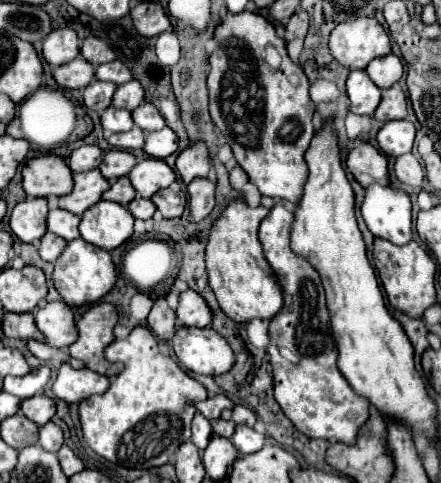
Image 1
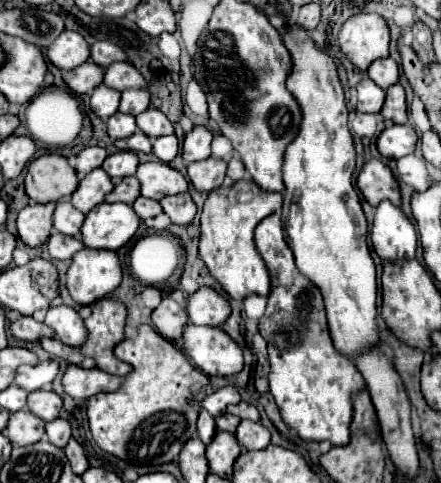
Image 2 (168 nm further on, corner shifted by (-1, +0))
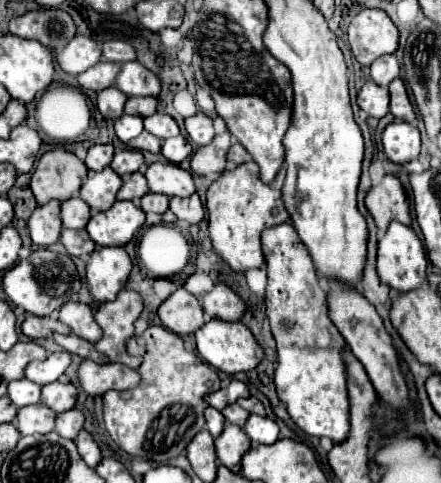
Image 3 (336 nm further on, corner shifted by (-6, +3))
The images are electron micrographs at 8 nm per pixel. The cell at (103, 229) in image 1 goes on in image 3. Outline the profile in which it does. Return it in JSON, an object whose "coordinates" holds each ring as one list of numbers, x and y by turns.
{"coordinates":[[116,201,110,209,94,213,88,221,88,235,96,245,126,245,144,225,144,211,132,201]]}

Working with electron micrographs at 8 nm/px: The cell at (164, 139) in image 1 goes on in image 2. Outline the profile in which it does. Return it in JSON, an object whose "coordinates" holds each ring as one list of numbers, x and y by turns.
{"coordinates":[[175,136,155,138,155,140,153,140,153,154,155,154,161,162,169,164,169,162,179,154,179,142,177,142,177,138,175,138]]}

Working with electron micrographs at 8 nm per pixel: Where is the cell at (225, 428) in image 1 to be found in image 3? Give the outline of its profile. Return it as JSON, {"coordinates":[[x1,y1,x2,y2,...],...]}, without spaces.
{"coordinates":[[230,405,230,407,226,407,224,411,222,411,222,415,226,417,226,421,228,423,232,423,232,425,238,425,238,427,244,427,244,423,246,423,246,419,248,419,248,411,246,409,242,409,240,405]]}

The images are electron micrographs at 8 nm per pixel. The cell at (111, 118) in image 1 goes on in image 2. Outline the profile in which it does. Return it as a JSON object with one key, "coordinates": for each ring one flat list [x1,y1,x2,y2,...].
{"coordinates":[[117,112,107,120,107,130,109,130,109,136,113,140,129,138,129,134,133,134,137,130,137,124,135,124,135,118,131,114]]}

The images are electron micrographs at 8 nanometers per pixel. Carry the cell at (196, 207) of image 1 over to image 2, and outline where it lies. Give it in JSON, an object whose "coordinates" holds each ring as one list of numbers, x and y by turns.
{"coordinates":[[213,156,205,158,205,162,193,162,187,166,191,184,203,192,211,192,211,190,219,188,223,184,225,170,227,170,227,162,213,158]]}

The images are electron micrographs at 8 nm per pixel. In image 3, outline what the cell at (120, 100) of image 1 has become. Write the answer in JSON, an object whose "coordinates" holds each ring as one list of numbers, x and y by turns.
{"coordinates":[[130,97,130,99,126,101,124,113,148,117,148,115,156,113,156,97]]}

